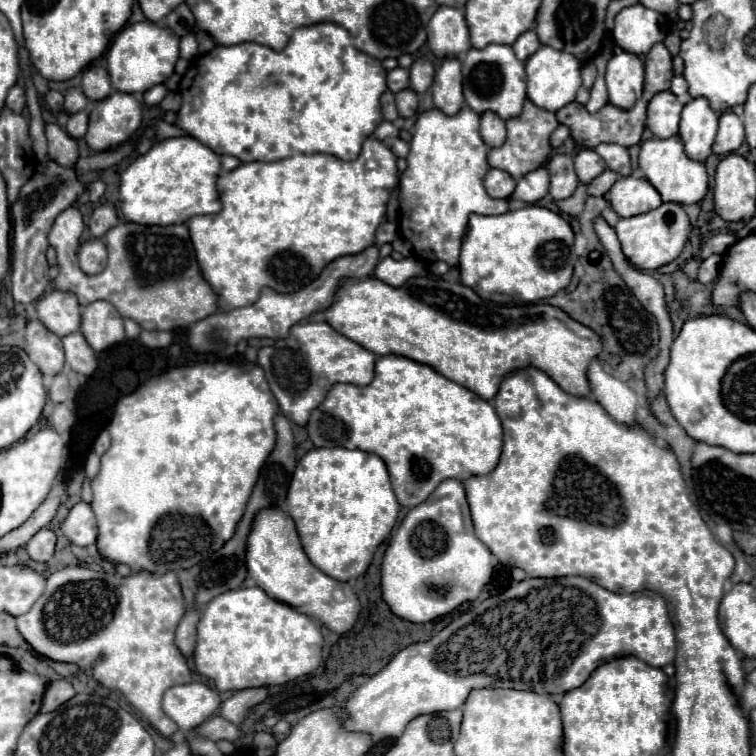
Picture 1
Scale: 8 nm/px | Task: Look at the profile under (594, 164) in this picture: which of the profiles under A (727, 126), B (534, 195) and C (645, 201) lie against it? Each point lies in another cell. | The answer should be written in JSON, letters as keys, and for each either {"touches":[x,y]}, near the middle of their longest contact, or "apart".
{"A":"apart","B":"apart","C":"apart"}

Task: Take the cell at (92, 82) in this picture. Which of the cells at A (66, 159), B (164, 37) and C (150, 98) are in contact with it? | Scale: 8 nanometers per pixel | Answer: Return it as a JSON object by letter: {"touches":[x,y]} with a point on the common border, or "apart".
{"A":"apart","B":{"touches":[109,76]},"C":"apart"}

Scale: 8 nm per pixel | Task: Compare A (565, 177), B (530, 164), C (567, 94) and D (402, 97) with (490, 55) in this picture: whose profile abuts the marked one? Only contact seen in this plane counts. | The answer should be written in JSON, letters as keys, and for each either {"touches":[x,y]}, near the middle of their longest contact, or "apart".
{"A":"apart","B":{"touches":[519,115]},"C":{"touches":[525,80]},"D":"apart"}

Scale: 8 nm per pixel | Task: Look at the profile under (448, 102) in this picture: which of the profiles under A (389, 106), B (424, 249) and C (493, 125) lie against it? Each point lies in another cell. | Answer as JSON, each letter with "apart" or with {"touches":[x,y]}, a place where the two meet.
{"A":"apart","B":{"touches":[447,114]},"C":"apart"}

